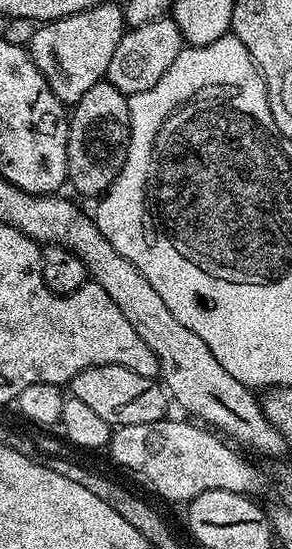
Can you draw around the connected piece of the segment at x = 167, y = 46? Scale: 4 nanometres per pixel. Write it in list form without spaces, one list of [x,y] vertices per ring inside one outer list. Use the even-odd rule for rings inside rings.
[[[170,16],[125,29],[123,36],[118,40],[118,48],[114,48],[106,81],[118,88],[118,92],[129,96],[146,92],[154,88],[158,80],[162,80],[166,68],[174,64],[174,60],[185,46],[184,37],[180,35],[176,21]]]

